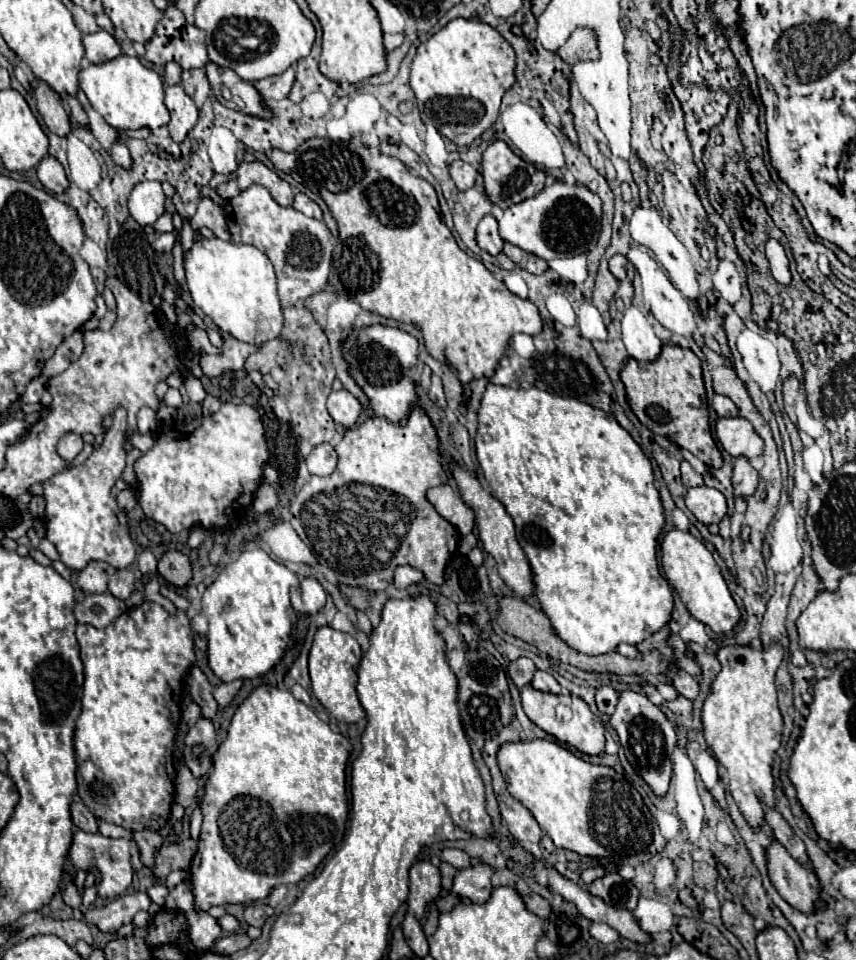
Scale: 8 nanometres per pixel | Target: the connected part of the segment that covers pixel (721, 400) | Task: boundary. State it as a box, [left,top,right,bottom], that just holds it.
[712,396,738,418]

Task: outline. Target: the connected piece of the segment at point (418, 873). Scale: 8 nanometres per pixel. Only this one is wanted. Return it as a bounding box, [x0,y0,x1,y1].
[408,862,440,920]

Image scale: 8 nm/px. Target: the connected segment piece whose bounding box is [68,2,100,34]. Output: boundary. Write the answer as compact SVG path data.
M72 2L68 4L68 8L70 8L72 16L74 16L74 24L78 26L78 30L80 30L82 34L90 34L90 32L98 32L98 30L100 30L98 24L96 24L96 20L94 20L94 14L82 10L80 6L76 6L76 4L72 4Z

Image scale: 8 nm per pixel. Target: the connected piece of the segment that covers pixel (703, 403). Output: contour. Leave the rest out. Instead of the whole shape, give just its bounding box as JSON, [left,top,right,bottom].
[620,346,722,468]

